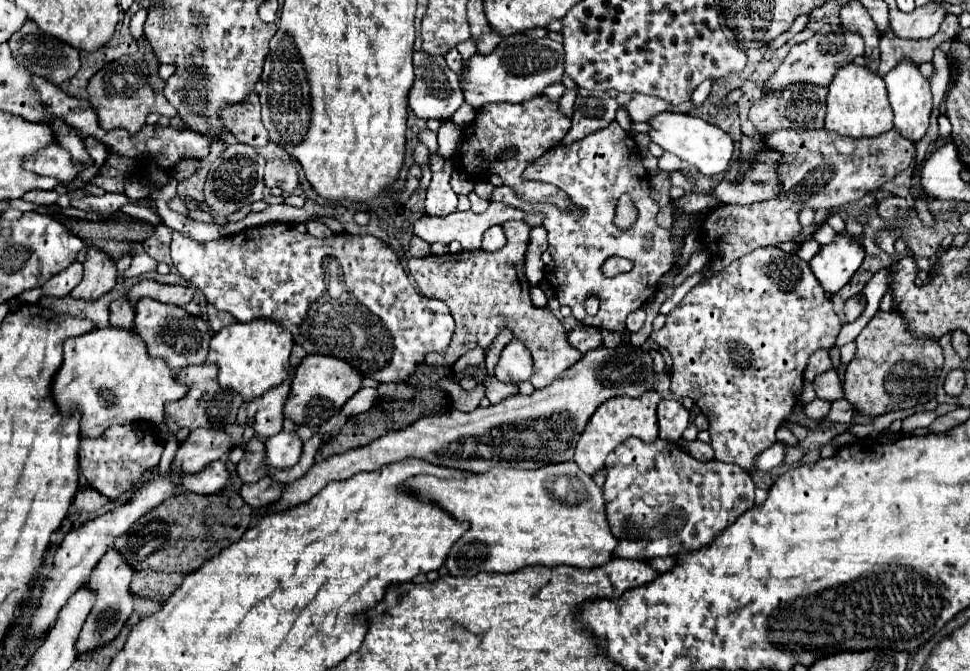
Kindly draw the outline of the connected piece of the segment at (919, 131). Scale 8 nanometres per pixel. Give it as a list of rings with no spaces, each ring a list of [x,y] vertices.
[[[903,59],[897,67],[893,67],[883,77],[883,81],[887,85],[887,95],[889,95],[891,109],[895,113],[895,129],[905,139],[911,139],[913,143],[919,141],[925,135],[927,127],[929,127],[929,117],[931,117],[931,107],[933,107],[929,79],[919,73],[919,65],[917,63],[913,63],[911,59]]]

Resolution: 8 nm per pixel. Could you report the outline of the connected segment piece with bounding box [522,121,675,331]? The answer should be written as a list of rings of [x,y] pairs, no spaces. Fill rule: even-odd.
[[[613,121],[607,129],[587,135],[583,141],[569,147],[555,145],[543,157],[530,163],[522,176],[527,181],[545,181],[559,187],[565,191],[565,195],[569,195],[569,201],[583,211],[581,215],[575,215],[571,211],[559,213],[559,207],[537,207],[537,211],[545,215],[543,227],[551,237],[551,247],[547,251],[551,253],[553,261],[545,265],[545,279],[553,287],[557,301],[571,307],[573,317],[583,325],[607,331],[625,331],[627,315],[643,307],[655,295],[659,279],[675,263],[671,231],[655,223],[659,203],[651,197],[647,171],[641,163],[641,153],[635,139],[631,133],[623,131],[617,121]],[[623,193],[631,195],[639,209],[639,219],[629,231],[619,231],[613,225],[617,199]],[[647,233],[653,235],[653,249],[645,249],[643,237]],[[609,257],[625,257],[635,265],[629,273],[605,277],[601,267]],[[591,295],[599,299],[599,313],[595,317],[585,313],[585,299]]]

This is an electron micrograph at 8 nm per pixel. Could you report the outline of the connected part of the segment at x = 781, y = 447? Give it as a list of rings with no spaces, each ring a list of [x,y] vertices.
[[[777,441],[773,447],[769,447],[767,451],[763,451],[763,453],[755,459],[755,467],[757,467],[757,469],[763,469],[763,471],[769,471],[769,469],[781,465],[783,459],[785,459],[785,449],[787,449],[787,443],[779,443],[779,441]]]

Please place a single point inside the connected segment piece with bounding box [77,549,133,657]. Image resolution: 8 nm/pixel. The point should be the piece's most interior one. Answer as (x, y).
(110, 580)

